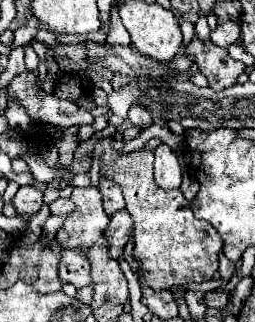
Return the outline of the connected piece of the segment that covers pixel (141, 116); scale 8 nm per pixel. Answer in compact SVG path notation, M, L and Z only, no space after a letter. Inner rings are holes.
M131 107L129 109L129 121L141 129L147 129L149 125L153 125L153 117L143 107Z

